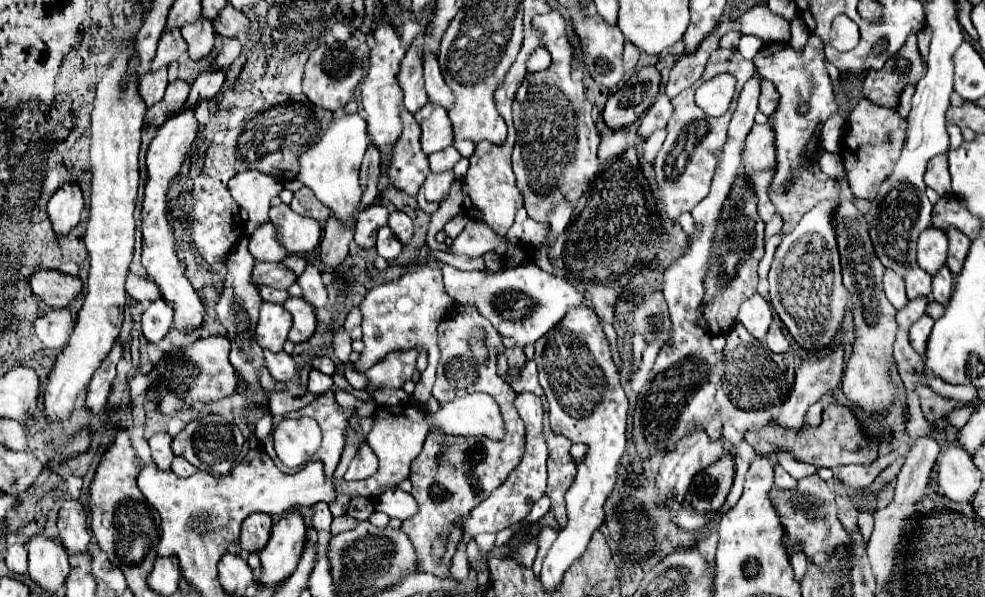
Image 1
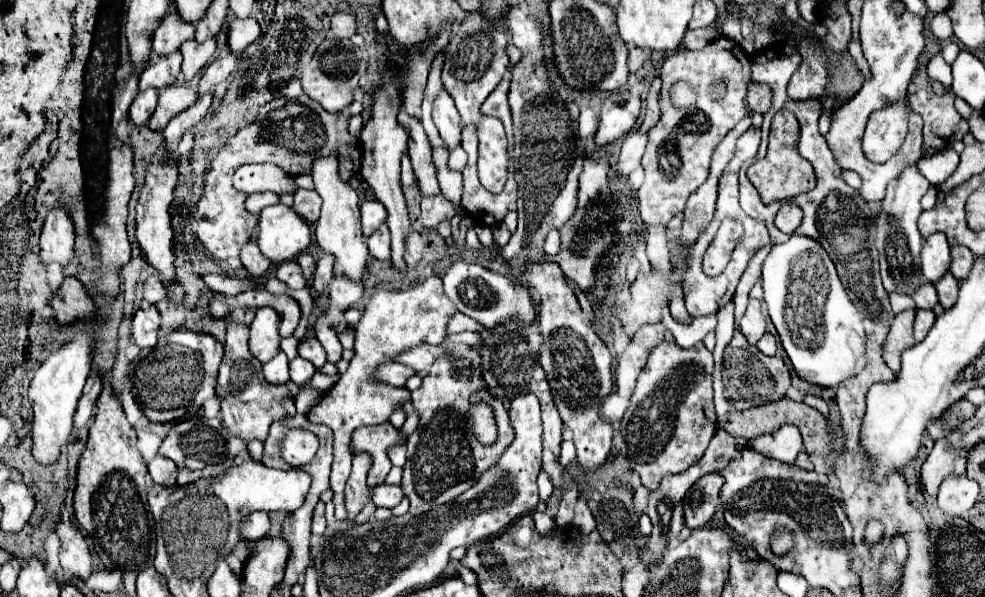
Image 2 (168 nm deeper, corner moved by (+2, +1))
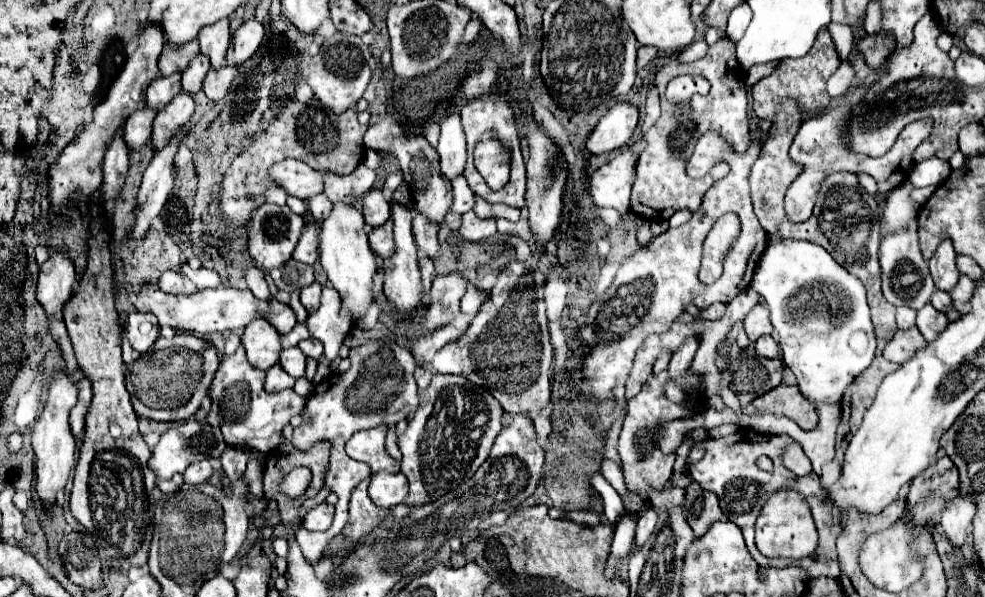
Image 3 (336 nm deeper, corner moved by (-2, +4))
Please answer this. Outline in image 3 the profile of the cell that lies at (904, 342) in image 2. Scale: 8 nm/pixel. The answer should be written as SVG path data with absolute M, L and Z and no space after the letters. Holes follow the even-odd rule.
M909 328L909 330L899 330L893 340L885 346L883 350L883 356L891 362L897 362L897 364L905 364L917 350L925 348L927 342L925 338L921 336L921 332L917 328Z

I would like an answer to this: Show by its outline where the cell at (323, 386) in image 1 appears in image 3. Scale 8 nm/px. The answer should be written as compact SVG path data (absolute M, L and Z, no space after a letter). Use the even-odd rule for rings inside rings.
M295 346L295 348L287 348L281 352L279 356L279 366L293 378L301 378L305 372L305 356L303 352Z

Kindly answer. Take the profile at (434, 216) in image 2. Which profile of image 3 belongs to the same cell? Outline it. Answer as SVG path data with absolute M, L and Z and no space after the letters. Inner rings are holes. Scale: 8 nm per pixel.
M417 214L413 218L413 236L415 236L415 244L417 248L431 260L435 260L439 256L439 226L431 226L431 222L427 222L421 214Z

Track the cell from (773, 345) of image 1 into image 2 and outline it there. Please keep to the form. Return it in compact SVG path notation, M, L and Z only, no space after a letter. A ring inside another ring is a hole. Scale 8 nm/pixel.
M765 333L765 335L759 339L757 347L759 347L765 355L775 355L775 351L777 351L777 341L775 341L775 337L773 337L771 333Z

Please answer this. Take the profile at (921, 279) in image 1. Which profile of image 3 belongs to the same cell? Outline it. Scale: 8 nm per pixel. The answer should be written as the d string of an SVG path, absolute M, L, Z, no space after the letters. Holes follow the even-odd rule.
M935 290L933 296L931 296L931 304L939 310L939 312L947 312L947 308L953 306L951 302L951 296L947 292L941 292L941 290Z

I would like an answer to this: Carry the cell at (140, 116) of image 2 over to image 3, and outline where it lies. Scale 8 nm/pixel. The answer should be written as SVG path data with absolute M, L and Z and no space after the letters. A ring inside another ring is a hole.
M141 108L133 114L133 118L127 118L125 128L123 128L123 140L127 142L127 148L131 152L147 144L147 140L151 138L151 126L153 126L155 116L157 116L155 110Z

